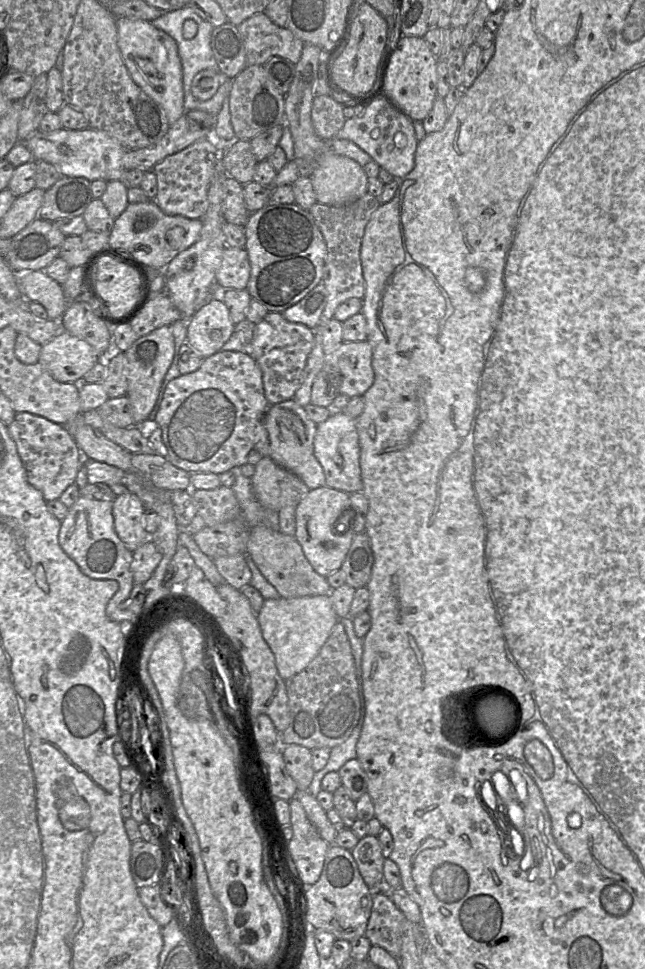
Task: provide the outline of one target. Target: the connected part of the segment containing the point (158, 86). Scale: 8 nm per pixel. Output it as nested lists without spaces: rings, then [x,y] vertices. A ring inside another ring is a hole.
[[[117,18],[118,47],[133,81],[164,111],[169,126],[184,113],[182,65],[175,40],[142,19]]]

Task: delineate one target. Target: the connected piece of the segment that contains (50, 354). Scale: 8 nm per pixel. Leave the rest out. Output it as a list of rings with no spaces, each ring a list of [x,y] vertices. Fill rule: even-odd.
[[[60,330],[58,334],[42,345],[39,363],[59,382],[81,384],[84,375],[100,360],[100,356],[86,341]]]

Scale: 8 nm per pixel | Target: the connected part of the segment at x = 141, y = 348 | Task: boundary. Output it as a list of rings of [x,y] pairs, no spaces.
[[[164,325],[139,337],[125,352],[127,397],[132,406],[135,425],[148,419],[156,403],[164,377],[173,361],[174,337],[170,325]]]

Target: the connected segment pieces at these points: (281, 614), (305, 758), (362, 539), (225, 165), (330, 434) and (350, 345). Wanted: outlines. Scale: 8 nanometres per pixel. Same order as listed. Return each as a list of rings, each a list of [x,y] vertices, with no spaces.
[[[328,594],[266,599],[257,620],[262,636],[274,654],[278,673],[285,681],[304,670],[318,655],[339,618]]]
[[[297,744],[281,746],[287,772],[296,783],[298,792],[307,791],[315,774],[311,750]]]
[[[365,532],[354,534],[354,538],[340,568],[345,573],[346,584],[355,590],[367,585],[371,578],[374,556],[370,539]]]
[[[235,139],[222,154],[222,168],[242,185],[253,181],[255,166],[258,163],[249,140]]]
[[[339,413],[330,415],[325,421],[317,424],[314,437],[314,455],[323,468],[326,486],[348,494],[363,490],[356,419],[346,413]]]
[[[368,340],[353,342],[343,341],[335,351],[325,355],[322,371],[338,374],[339,393],[349,397],[363,395],[374,382],[371,344]]]

